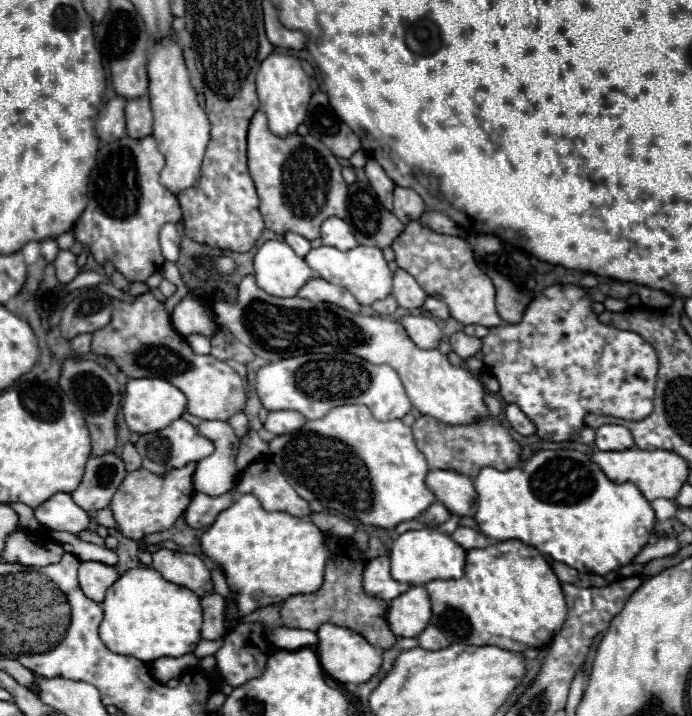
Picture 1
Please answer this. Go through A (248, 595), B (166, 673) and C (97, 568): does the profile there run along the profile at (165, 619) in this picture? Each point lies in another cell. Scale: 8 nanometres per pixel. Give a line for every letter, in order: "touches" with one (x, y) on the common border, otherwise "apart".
A: apart
B: touches (171, 655)
C: touches (109, 587)

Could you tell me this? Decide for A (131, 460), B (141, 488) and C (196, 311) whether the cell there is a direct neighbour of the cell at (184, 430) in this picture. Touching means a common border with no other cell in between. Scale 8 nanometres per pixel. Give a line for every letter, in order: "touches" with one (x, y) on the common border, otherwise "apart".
A: touches (139, 454)
B: touches (167, 469)
C: apart

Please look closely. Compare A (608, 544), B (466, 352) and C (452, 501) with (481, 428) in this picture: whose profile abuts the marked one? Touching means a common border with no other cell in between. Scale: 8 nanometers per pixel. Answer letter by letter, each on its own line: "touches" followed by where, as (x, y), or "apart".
A: touches (496, 468)
B: apart
C: touches (454, 471)

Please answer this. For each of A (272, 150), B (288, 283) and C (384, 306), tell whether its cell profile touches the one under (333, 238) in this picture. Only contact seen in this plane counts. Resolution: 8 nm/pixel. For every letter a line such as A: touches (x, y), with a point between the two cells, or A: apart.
A: touches (326, 219)
B: apart
C: apart

